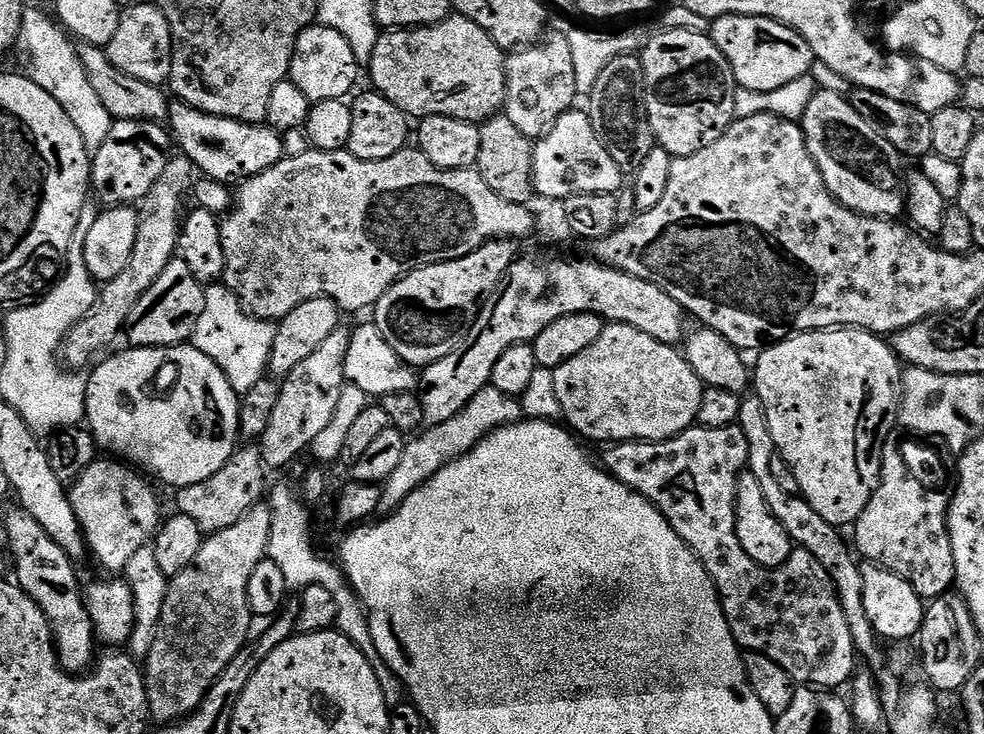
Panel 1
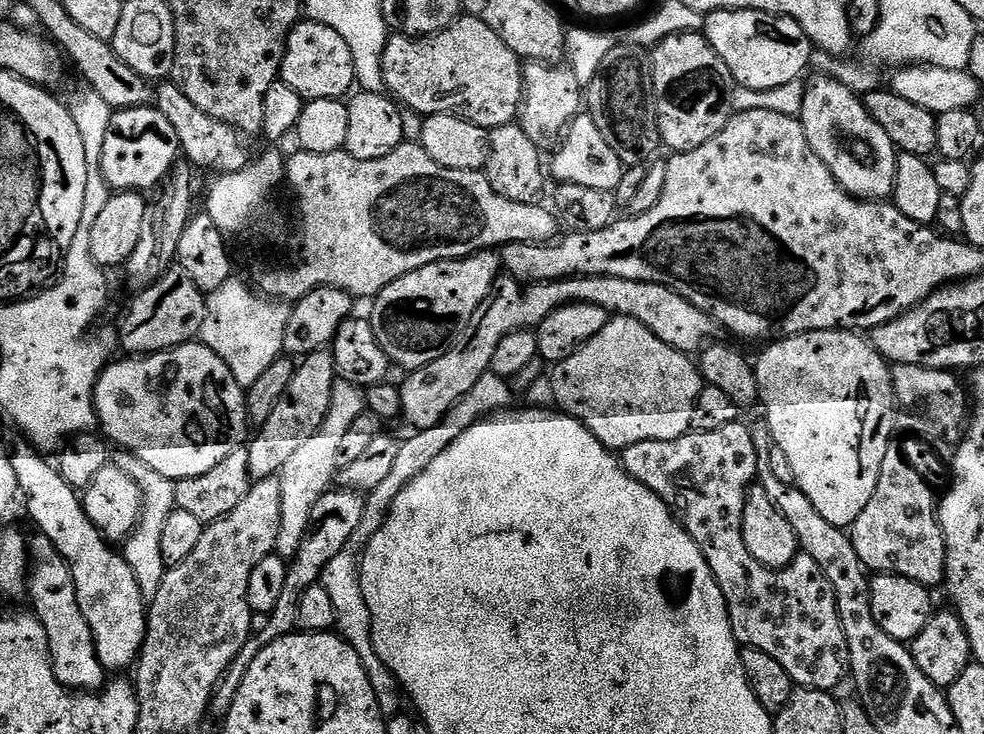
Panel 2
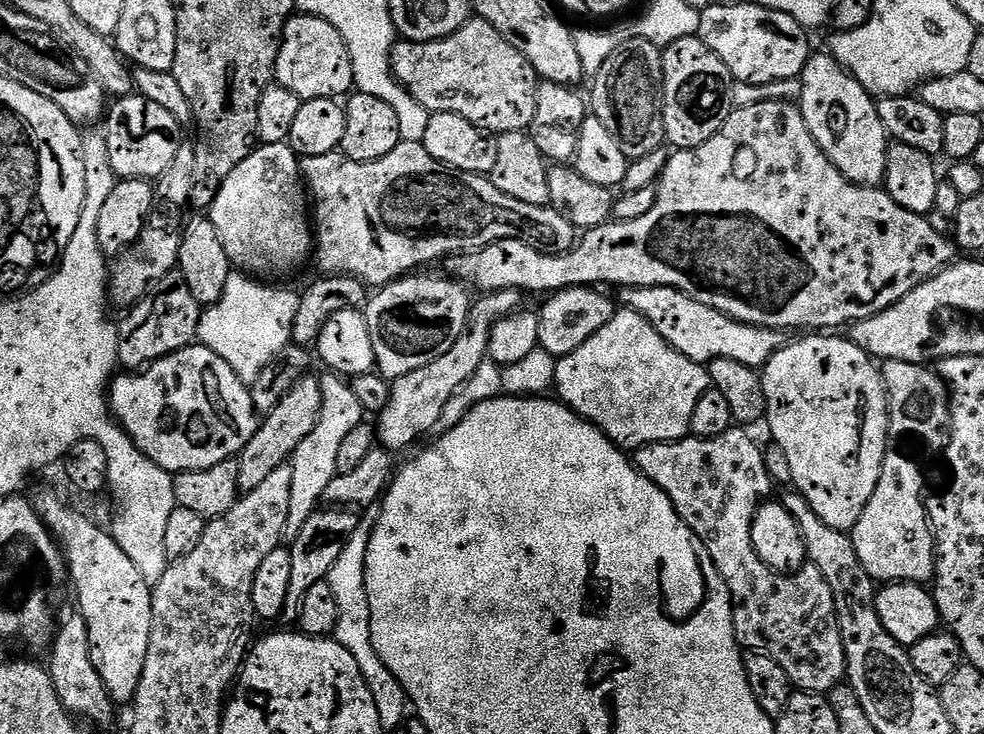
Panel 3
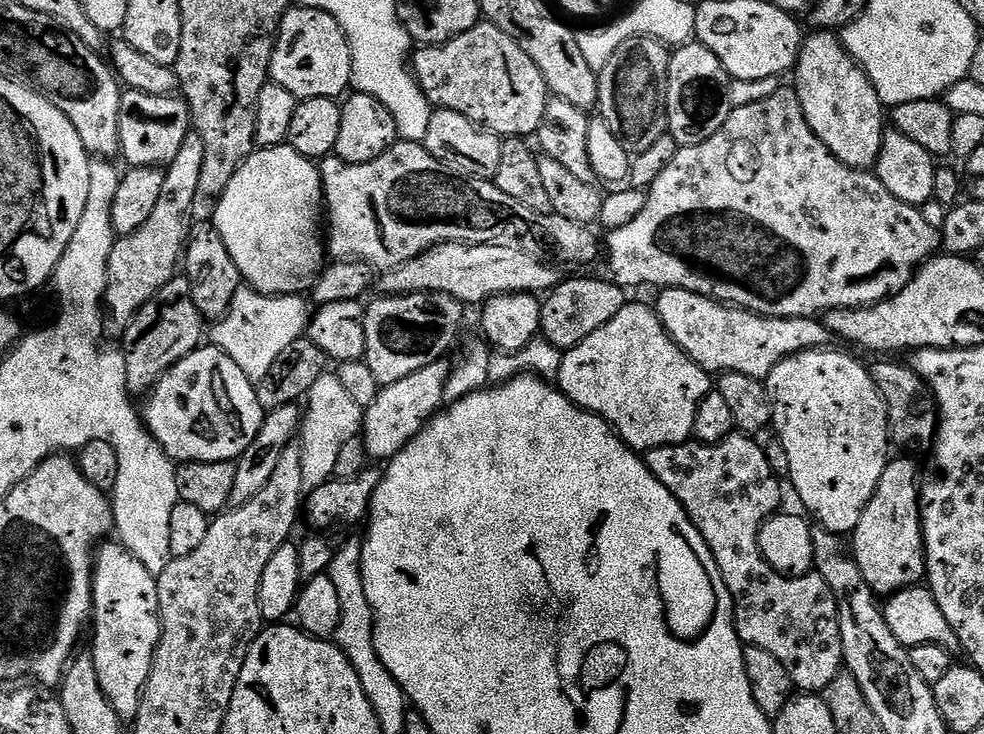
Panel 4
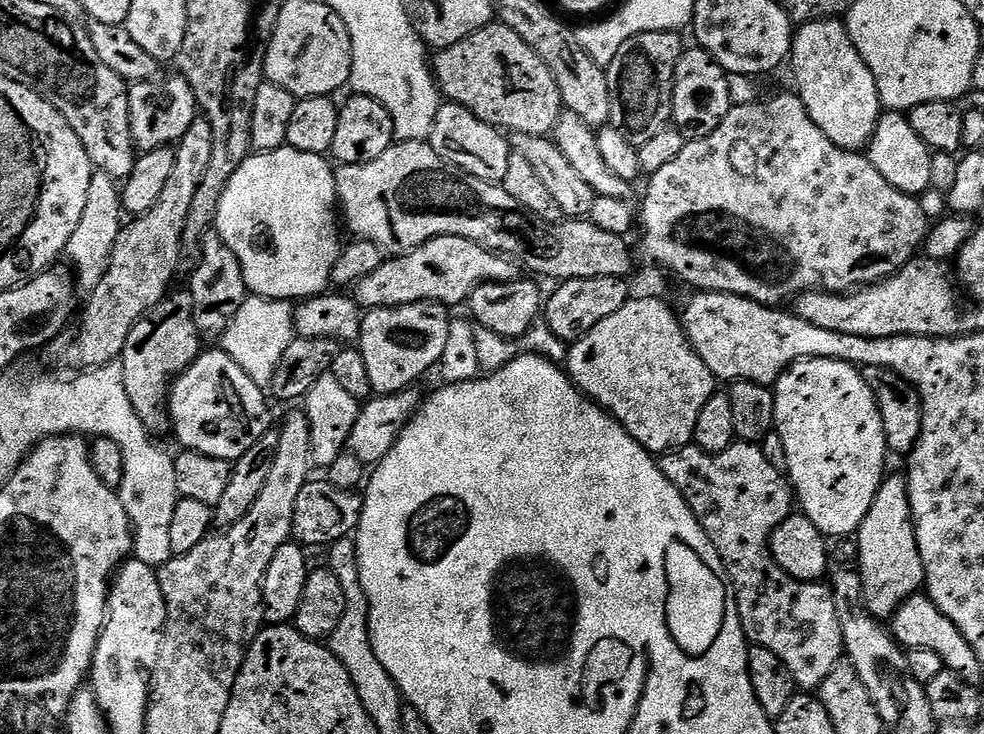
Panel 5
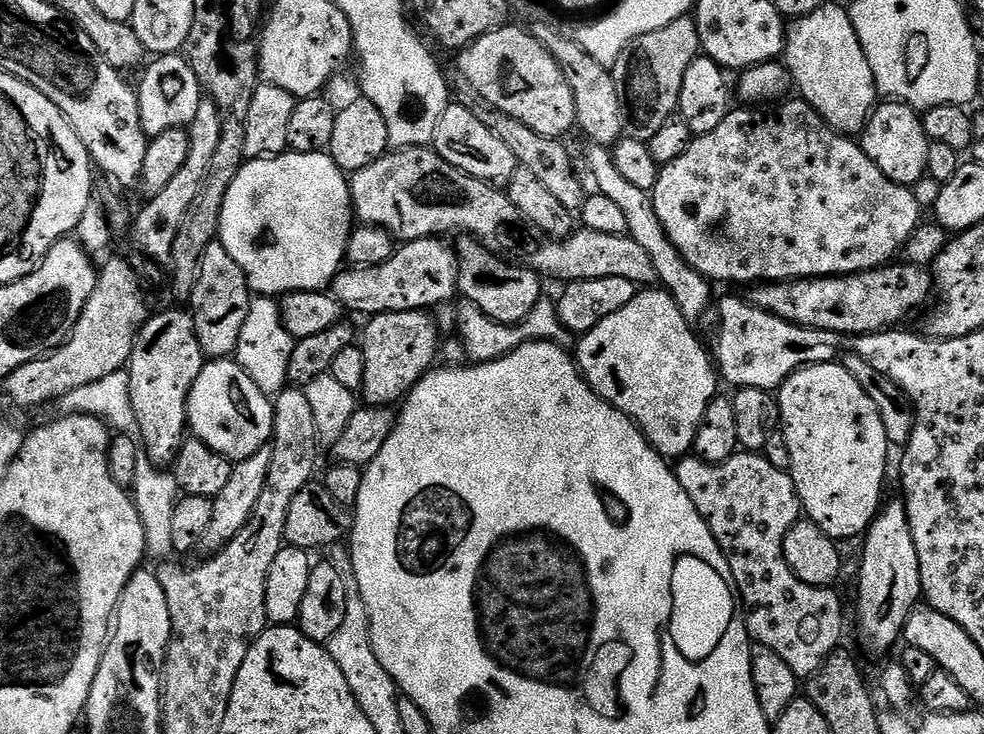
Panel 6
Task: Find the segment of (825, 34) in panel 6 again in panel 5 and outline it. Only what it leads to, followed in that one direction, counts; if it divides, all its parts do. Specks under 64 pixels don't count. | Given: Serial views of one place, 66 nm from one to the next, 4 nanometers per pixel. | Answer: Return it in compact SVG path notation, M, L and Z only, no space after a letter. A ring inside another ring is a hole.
M815 20L801 24L792 38L792 76L796 79L794 91L802 98L806 114L814 118L814 126L842 150L858 152L872 143L872 135L882 115L880 91L870 74L870 66L850 42L845 21Z

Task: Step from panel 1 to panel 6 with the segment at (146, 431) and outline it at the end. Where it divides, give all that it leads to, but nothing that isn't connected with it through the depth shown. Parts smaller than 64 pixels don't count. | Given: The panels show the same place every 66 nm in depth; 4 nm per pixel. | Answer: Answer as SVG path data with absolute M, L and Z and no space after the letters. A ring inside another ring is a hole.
M212 358L198 374L188 399L188 423L193 437L233 462L250 458L272 439L274 404L232 358Z

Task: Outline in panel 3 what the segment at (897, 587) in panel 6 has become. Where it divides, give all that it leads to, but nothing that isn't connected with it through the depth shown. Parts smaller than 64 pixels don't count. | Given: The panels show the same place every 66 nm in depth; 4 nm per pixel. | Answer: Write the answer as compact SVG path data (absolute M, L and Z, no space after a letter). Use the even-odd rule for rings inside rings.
M890 450L882 462L882 474L878 474L878 486L862 510L862 518L851 530L854 550L858 550L858 562L870 574L870 578L885 584L922 584L927 585L936 574L936 539L932 533L932 523L928 520L928 506L924 492L924 476L920 468L908 456Z

